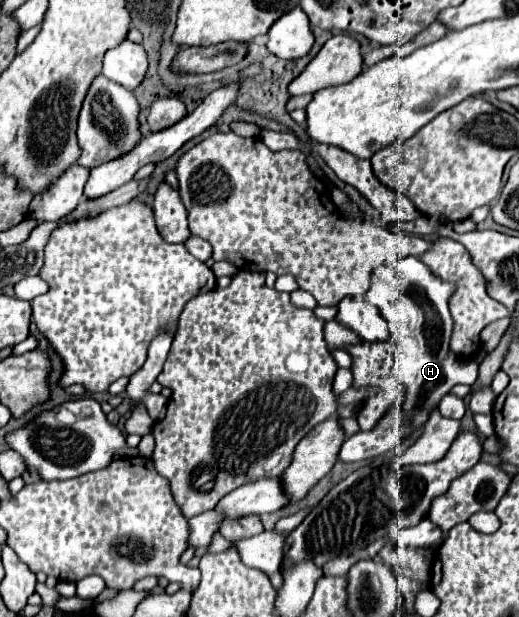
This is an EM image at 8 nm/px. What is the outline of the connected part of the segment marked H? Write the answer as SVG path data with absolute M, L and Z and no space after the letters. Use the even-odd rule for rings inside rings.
M406 256L394 264L380 264L374 268L370 288L364 294L364 298L370 304L378 306L382 316L388 320L392 338L398 344L394 374L398 382L406 388L406 394L400 404L392 404L388 408L388 412L378 420L378 424L372 430L360 430L344 440L338 454L342 462L356 462L390 452L402 438L424 428L432 410L452 390L452 386L470 386L476 380L476 364L472 364L472 370L466 370L464 362L458 362L448 348L452 334L448 298L452 292L454 284L436 278L426 268L426 264L420 262L420 258Z

